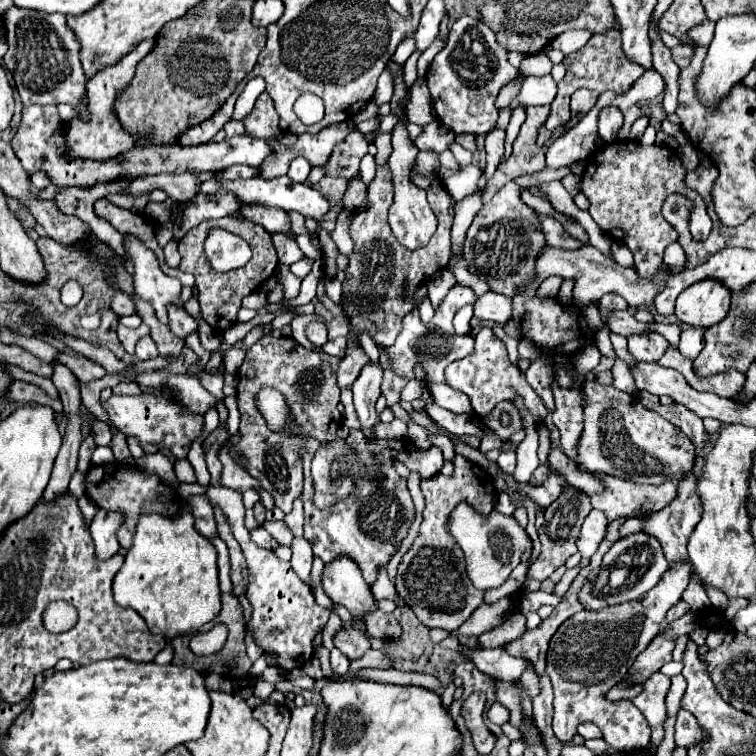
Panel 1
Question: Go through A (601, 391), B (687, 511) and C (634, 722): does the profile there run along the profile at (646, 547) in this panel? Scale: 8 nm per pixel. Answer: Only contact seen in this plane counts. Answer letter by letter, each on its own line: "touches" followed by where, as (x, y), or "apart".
A: apart
B: touches (655, 537)
C: touches (632, 599)

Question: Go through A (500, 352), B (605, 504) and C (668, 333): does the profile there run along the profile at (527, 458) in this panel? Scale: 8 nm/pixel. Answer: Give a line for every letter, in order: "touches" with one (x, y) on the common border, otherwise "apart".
A: touches (526, 407)
B: apart
C: apart

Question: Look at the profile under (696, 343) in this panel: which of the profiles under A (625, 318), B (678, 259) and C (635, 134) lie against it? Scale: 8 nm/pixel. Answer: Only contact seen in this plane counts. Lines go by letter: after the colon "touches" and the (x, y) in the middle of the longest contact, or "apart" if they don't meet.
A: apart
B: apart
C: apart

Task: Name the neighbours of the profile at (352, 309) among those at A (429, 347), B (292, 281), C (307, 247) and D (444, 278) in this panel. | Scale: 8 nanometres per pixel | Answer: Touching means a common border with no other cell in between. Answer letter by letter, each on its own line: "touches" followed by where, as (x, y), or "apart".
A: touches (402, 327)
B: apart
C: apart
D: touches (435, 274)

